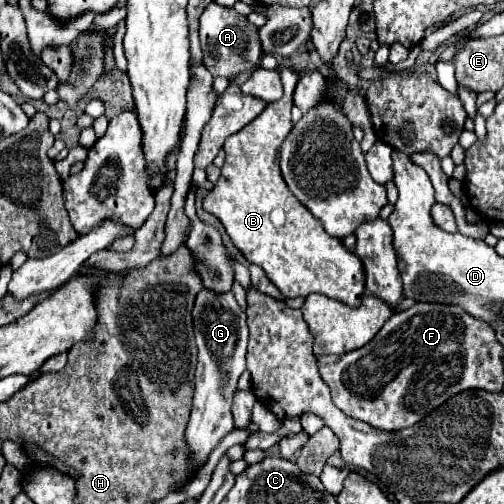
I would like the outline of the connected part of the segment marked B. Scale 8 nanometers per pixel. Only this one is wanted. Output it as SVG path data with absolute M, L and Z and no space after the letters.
M285 67L285 69L279 69L279 75L281 75L283 89L285 89L283 97L281 97L279 101L275 101L275 103L269 103L269 105L265 107L265 111L263 111L255 121L251 121L247 127L243 127L239 133L231 135L231 137L225 141L227 159L225 159L225 165L223 165L223 169L221 169L221 177L219 177L219 181L215 183L215 189L205 197L203 207L205 207L205 211L209 211L209 213L213 213L215 217L221 219L221 223L225 225L225 231L229 233L231 241L235 243L235 247L243 251L243 255L249 259L249 263L257 263L257 265L261 265L261 267L265 269L267 277L269 277L271 283L281 291L281 295L283 295L285 299L289 299L289 297L299 297L299 295L301 295L301 297L307 297L307 295L311 295L311 293L323 293L323 295L327 295L327 297L331 297L331 299L337 299L337 301L349 305L349 307L359 307L359 305L361 305L361 297L363 297L363 293L365 293L365 267L363 267L361 259L355 257L355 253L349 251L349 249L343 245L341 239L331 237L331 235L323 229L323 223L321 223L317 217L313 217L311 211L307 211L307 207L287 189L287 185L285 185L285 181L283 181L283 177L281 177L281 171L279 171L279 147L283 145L283 141L287 139L287 135L289 135L291 129L293 129L293 123L291 123L291 107L293 107L293 93L295 93L295 87L297 87L297 81L299 81L299 71L297 71L297 69L291 69L291 67Z

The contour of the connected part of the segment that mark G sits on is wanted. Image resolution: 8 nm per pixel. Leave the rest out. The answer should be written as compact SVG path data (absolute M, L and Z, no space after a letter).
M201 289L197 293L191 315L193 315L193 331L197 339L199 359L195 369L193 409L191 409L191 419L185 431L185 445L189 453L187 473L185 473L185 479L171 489L173 493L183 491L191 483L195 473L209 459L209 453L221 443L225 435L229 435L235 429L231 401L237 391L237 379L245 371L245 353L247 353L247 341L249 341L247 315L231 291L217 293L211 289Z

